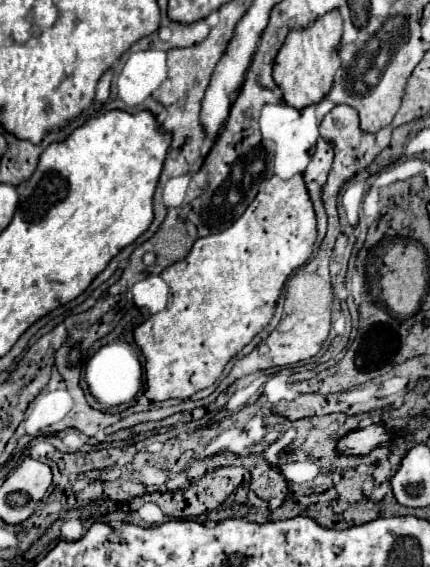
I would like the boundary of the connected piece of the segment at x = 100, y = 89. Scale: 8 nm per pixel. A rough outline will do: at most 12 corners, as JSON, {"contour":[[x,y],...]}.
{"contour":[[106,71],[96,86],[95,100],[105,103],[110,96],[112,71]]}

